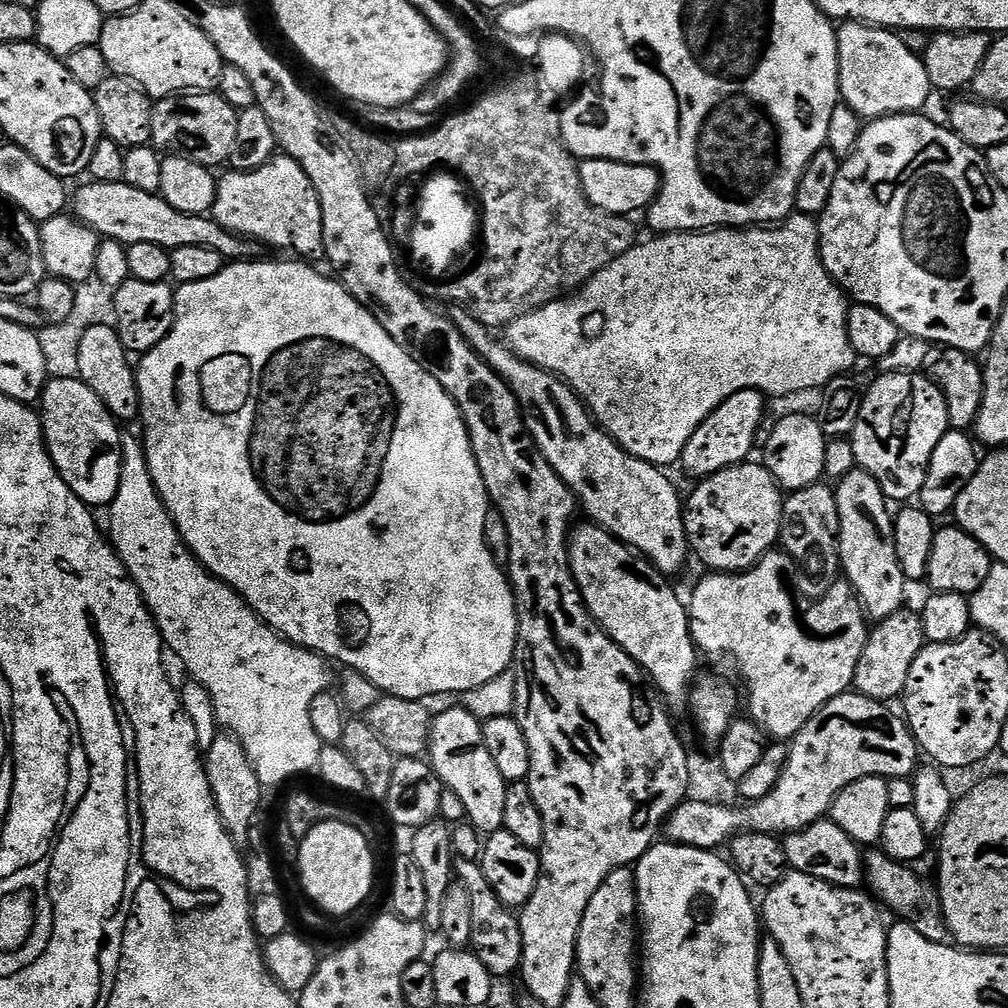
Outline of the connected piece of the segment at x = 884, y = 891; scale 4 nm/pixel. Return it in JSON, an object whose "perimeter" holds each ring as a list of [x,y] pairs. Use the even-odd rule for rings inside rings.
{"perimeter":[[[872,850],[863,857],[864,874],[866,877],[866,888],[869,893],[885,909],[897,912],[901,921],[913,924],[922,934],[922,938],[930,938],[930,942],[945,943],[949,939],[950,933],[947,924],[944,922],[940,911],[938,892],[935,887],[924,884],[924,880],[915,872],[915,867],[901,864],[900,861],[890,858],[882,850]]]}

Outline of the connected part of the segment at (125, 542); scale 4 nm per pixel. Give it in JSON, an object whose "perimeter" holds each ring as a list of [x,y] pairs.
{"perimeter":[[[125,435],[122,443],[124,445],[124,457],[122,458],[122,478],[118,486],[118,494],[112,499],[108,516],[108,528],[110,533],[110,543],[116,549],[116,553],[120,555],[120,561],[126,566],[129,576],[136,583],[136,588],[140,591],[140,595],[144,597],[144,603],[148,605],[148,610],[156,620],[156,624],[160,628],[160,639],[164,641],[167,651],[172,652],[178,659],[184,663],[184,668],[189,672],[191,679],[195,683],[200,684],[210,694],[210,698],[214,702],[214,714],[216,715],[216,723],[225,733],[236,737],[236,741],[242,746],[242,750],[246,750],[246,758],[250,758],[250,762],[254,766],[254,774],[258,774],[260,783],[265,786],[271,784],[284,784],[287,780],[292,780],[295,776],[300,776],[303,772],[313,771],[320,757],[320,749],[322,747],[321,740],[314,732],[313,723],[310,722],[310,704],[323,692],[329,691],[332,676],[328,673],[330,667],[329,661],[325,657],[320,656],[316,652],[310,652],[307,648],[301,648],[299,644],[293,644],[291,640],[285,640],[280,633],[264,623],[254,609],[245,602],[229,584],[224,584],[208,571],[203,564],[197,560],[195,554],[184,545],[184,540],[180,537],[180,531],[176,528],[176,523],[170,518],[170,514],[164,508],[164,501],[160,499],[160,494],[156,487],[152,484],[152,475],[148,469],[148,460],[144,456],[144,446],[139,439],[136,440],[132,436]]]}

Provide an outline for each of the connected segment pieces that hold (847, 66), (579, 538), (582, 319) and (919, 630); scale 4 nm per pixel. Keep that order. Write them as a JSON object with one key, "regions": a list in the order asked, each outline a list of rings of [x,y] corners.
{"regions":[[[[859,22],[839,25],[838,62],[840,63],[840,98],[865,121],[903,112],[919,113],[934,89],[921,57],[910,53],[895,31]]],[[[577,523],[571,529],[568,538],[568,567],[576,579],[578,590],[582,594],[585,606],[588,607],[588,613],[604,629],[604,633],[637,664],[654,685],[657,693],[666,701],[669,709],[675,710],[683,704],[685,707],[690,700],[690,689],[698,676],[698,671],[696,672],[698,649],[696,643],[692,641],[685,601],[683,599],[680,601],[679,594],[668,585],[671,584],[669,577],[653,568],[647,558],[623,544],[617,536],[611,536],[599,524],[583,523]]],[[[793,214],[783,221],[779,226],[749,226],[743,230],[739,228],[717,228],[715,230],[701,230],[699,232],[670,232],[667,234],[657,235],[656,240],[648,240],[645,242],[637,242],[633,248],[626,250],[626,254],[619,256],[614,262],[610,262],[610,266],[606,266],[598,274],[594,274],[589,278],[584,287],[579,289],[571,297],[557,298],[544,308],[538,308],[535,312],[527,312],[525,316],[519,316],[507,325],[506,343],[512,351],[517,352],[523,360],[530,362],[539,368],[545,368],[552,375],[560,377],[581,400],[584,401],[589,413],[594,417],[595,423],[603,428],[624,451],[629,452],[631,456],[642,458],[646,462],[657,466],[669,466],[668,464],[676,464],[680,459],[680,455],[684,453],[686,442],[690,442],[690,438],[694,434],[694,430],[698,430],[698,426],[702,426],[702,422],[706,422],[706,418],[710,418],[710,414],[714,414],[714,410],[718,410],[718,406],[722,406],[722,402],[726,402],[726,398],[730,398],[734,394],[738,394],[742,390],[754,390],[755,392],[764,393],[765,397],[772,396],[796,396],[799,392],[808,392],[811,388],[816,390],[823,389],[825,384],[829,384],[836,376],[843,376],[853,371],[852,367],[858,364],[858,357],[855,350],[850,346],[850,338],[848,337],[848,310],[850,307],[849,297],[843,288],[833,280],[832,275],[826,270],[826,266],[820,257],[820,229],[817,221],[811,216],[801,216]]],[[[901,610],[890,614],[890,618],[879,621],[871,629],[866,646],[862,650],[862,658],[858,658],[858,670],[852,679],[855,691],[859,692],[861,696],[881,702],[892,702],[888,700],[894,699],[895,696],[896,699],[903,697],[906,678],[910,678],[910,666],[914,666],[914,658],[918,658],[918,654],[924,649],[926,643],[919,611],[908,611]]]]}

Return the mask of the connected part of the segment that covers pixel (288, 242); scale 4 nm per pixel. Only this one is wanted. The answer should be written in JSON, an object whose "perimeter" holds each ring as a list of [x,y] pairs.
{"perimeter":[[[277,154],[253,172],[225,172],[216,185],[216,201],[210,213],[212,219],[238,236],[281,248],[284,251],[281,253],[295,254],[308,262],[316,262],[324,256],[320,199],[306,170],[302,170],[296,160]]]}

